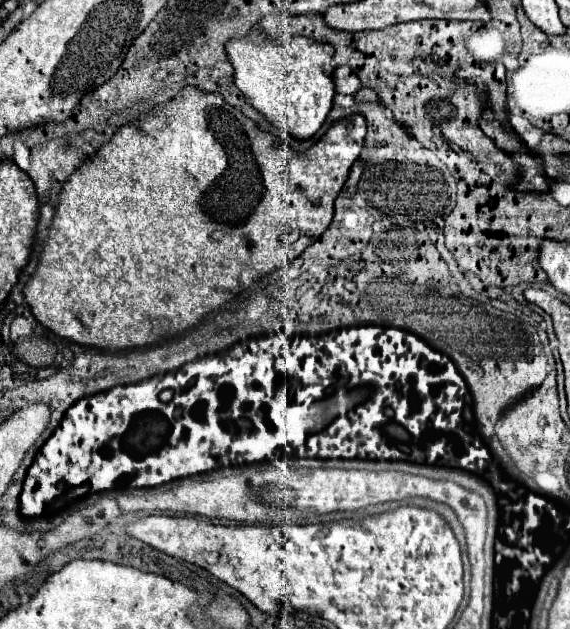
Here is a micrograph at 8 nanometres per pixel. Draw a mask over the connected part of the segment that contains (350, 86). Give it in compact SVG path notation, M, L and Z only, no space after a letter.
M347 66L335 68L331 78L333 78L333 84L335 84L335 92L339 92L339 94L355 94L361 88L359 78Z

